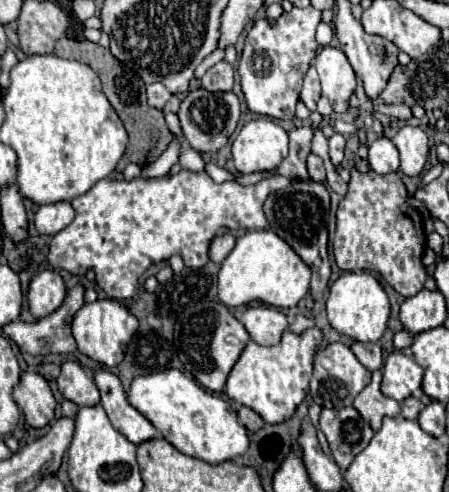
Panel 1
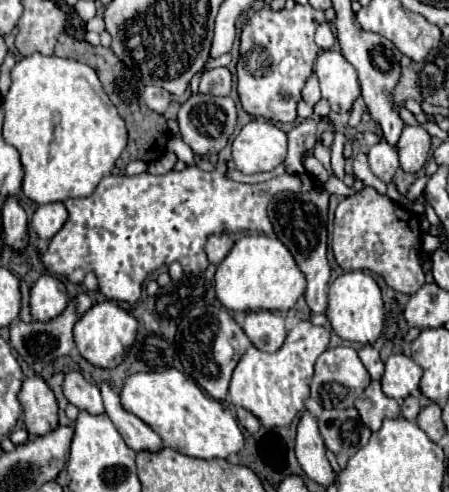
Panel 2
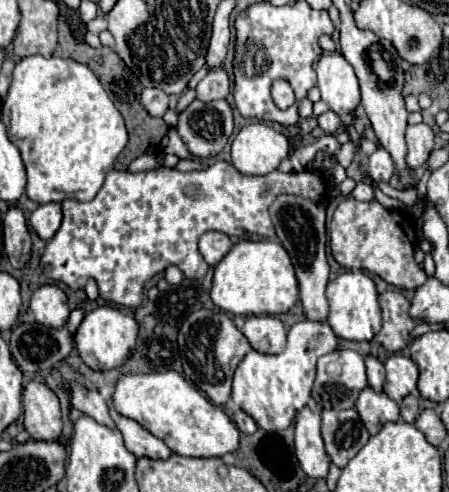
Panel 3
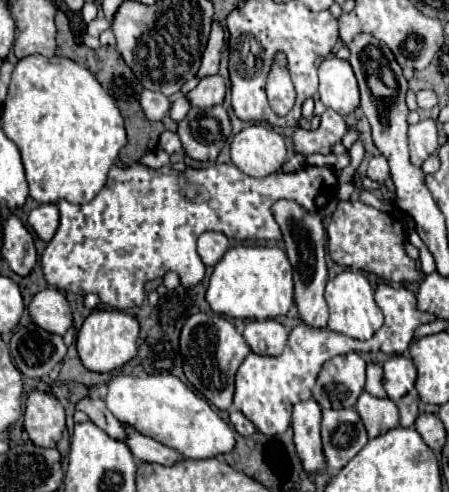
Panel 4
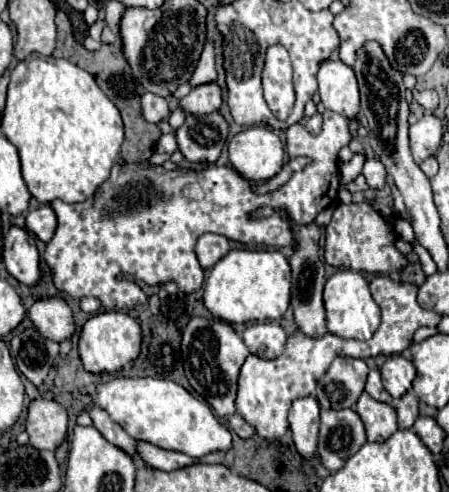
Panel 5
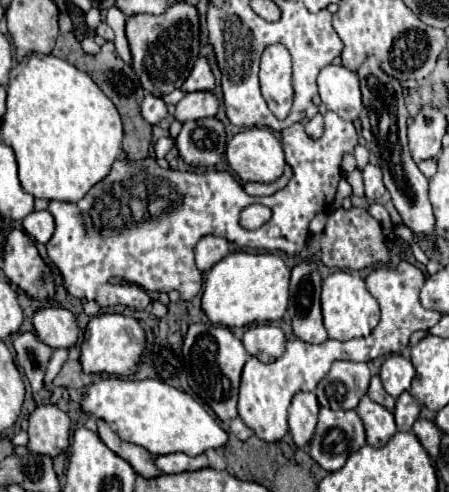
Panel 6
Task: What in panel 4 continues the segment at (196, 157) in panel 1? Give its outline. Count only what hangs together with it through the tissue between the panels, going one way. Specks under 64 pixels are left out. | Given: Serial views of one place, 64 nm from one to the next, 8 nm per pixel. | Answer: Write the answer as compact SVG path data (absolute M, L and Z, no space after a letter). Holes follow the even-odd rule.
M166 130L162 136L160 136L160 148L162 150L166 150L168 154L184 154L184 148L182 148L182 142L180 142L180 138L178 138L178 134L176 132L170 132L170 130Z

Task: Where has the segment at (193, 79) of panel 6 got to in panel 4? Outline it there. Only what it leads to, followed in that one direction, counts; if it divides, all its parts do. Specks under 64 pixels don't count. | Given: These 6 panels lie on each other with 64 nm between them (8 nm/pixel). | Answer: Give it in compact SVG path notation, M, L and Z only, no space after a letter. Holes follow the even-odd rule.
M216 20L214 26L212 26L212 32L210 32L210 40L208 40L208 46L204 50L204 56L202 56L202 66L198 70L198 76L204 78L204 76L212 76L218 72L218 64L220 64L220 52L222 52L222 46L224 46L224 26Z

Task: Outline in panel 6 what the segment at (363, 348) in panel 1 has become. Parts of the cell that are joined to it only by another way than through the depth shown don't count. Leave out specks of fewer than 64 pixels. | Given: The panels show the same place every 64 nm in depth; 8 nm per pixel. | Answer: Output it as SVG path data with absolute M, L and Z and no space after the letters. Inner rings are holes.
M372 376L370 386L368 386L368 396L370 396L374 402L386 406L388 410L394 410L394 402L396 402L396 400L394 400L392 396L388 396L388 392L382 388L380 376Z

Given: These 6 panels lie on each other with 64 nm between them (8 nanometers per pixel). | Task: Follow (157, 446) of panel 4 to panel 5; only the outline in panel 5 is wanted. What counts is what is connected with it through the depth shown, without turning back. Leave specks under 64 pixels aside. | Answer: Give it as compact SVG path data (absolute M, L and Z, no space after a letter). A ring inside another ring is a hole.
M136 442L136 454L144 460L144 464L148 466L154 466L154 468L160 468L160 470L176 470L176 468L184 468L188 464L194 464L198 460L182 454L182 452L174 452L174 450L164 450L164 448L158 448L156 444L150 444L150 442Z

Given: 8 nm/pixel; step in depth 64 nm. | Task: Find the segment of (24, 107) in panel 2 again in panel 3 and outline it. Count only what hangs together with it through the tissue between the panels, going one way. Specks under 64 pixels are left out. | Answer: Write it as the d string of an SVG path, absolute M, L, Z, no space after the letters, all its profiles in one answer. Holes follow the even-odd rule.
M40 54L22 58L14 68L12 84L2 104L2 120L8 130L8 140L18 146L28 172L26 194L38 204L62 202L66 198L80 202L92 200L128 142L124 118L108 98L96 74L86 64L70 58L44 58Z

